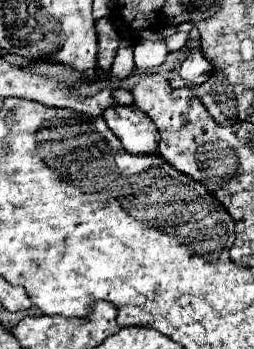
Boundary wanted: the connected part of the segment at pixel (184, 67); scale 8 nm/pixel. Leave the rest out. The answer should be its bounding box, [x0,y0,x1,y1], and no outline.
[178,53,212,85]

